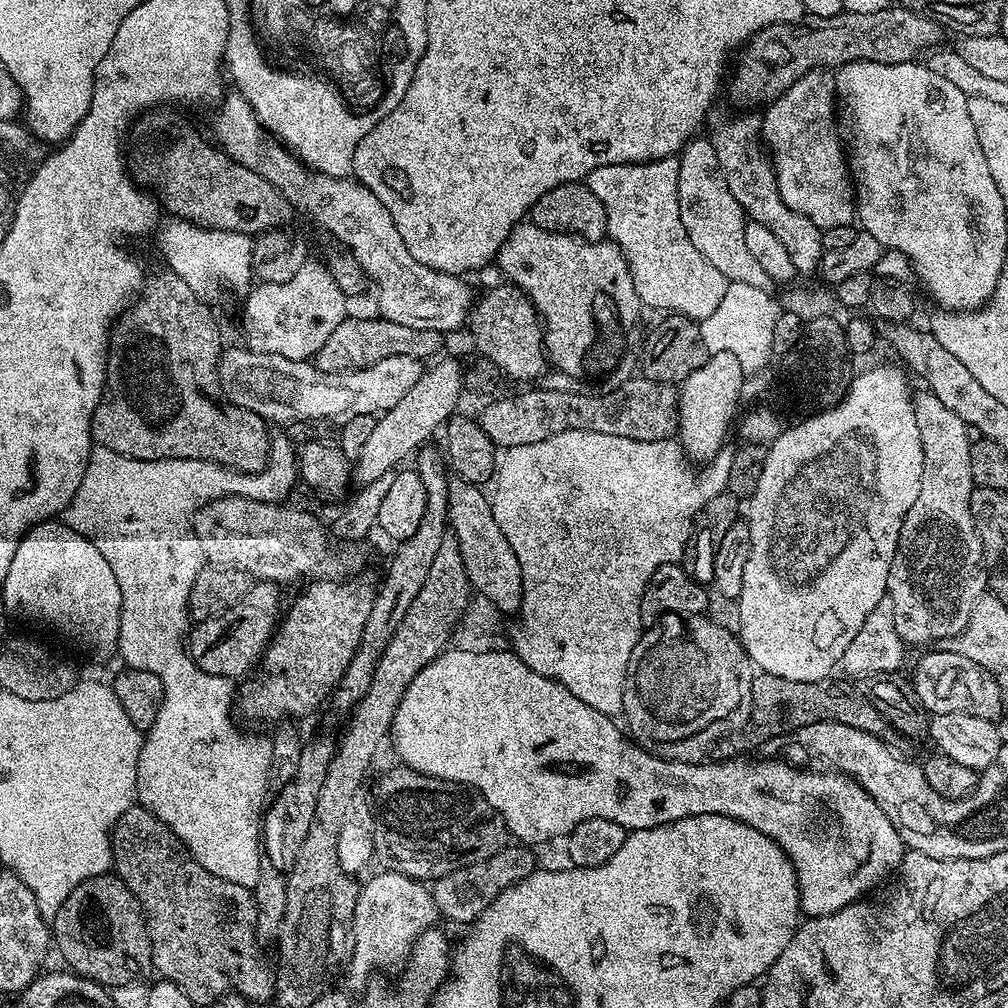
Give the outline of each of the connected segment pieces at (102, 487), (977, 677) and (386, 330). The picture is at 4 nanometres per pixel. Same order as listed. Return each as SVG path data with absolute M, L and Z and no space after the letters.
M273 435L266 457L267 464L261 472L238 472L234 468L225 468L222 464L215 464L213 460L135 460L126 458L122 454L114 454L114 450L93 447L86 474L82 474L82 486L74 494L74 498L62 513L63 527L82 534L110 562L110 570L114 570L114 578L118 578L118 586L122 590L122 614L120 615L120 629L118 630L118 642L116 648L125 661L127 667L146 670L150 674L156 674L161 679L164 687L162 706L158 710L158 718L154 718L154 726L150 726L144 736L144 745L138 754L138 770L136 771L136 800L147 812L154 815L177 836L188 849L188 853L203 866L210 874L218 878L226 878L226 882L238 882L238 886L246 886L253 889L258 882L259 862L262 857L262 843L257 837L257 811L260 809L261 792L264 792L264 779L268 777L271 764L271 739L264 736L247 736L238 725L232 721L232 708L234 712L234 692L232 696L233 681L227 676L215 676L206 674L192 659L188 657L186 641L190 631L190 617L188 615L188 599L190 598L190 586L194 586L194 578L198 578L200 571L206 566L202 542L198 542L196 532L192 528L192 517L196 515L198 502L215 500L225 494L234 496L250 496L253 500L265 502L280 502L284 495L298 484L298 452L293 441L287 435Z
M928 650L924 657L916 664L916 669L910 675L912 690L916 692L916 699L928 714L974 714L974 718L986 718L993 722L999 721L999 716L1004 712L1004 692L995 675L989 672L978 662L970 662L957 652L943 650Z
M381 316L358 320L347 318L316 352L314 363L316 368L323 372L353 372L392 356L410 356L414 359L427 360L426 358L436 355L441 350L444 340L443 333L438 331L418 330L417 327L390 322Z

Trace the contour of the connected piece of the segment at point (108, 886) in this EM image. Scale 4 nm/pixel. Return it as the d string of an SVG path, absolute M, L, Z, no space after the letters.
M105 874L86 878L62 902L58 914L51 917L50 932L54 937L54 948L60 951L60 956L69 964L71 971L95 984L103 984L109 989L117 988L123 984L135 984L145 979L147 972L153 971L152 951L150 950L150 934L144 921L144 911L140 903L130 894L127 886L115 874Z

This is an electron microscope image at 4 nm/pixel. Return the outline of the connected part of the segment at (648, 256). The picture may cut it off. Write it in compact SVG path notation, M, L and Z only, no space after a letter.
M667 156L661 160L647 160L645 164L598 166L598 170L587 176L586 183L602 206L606 206L608 236L626 258L641 305L645 309L661 308L664 314L689 316L699 322L718 310L718 302L722 302L722 294L726 294L730 281L694 250L694 242L690 242L690 234L686 234L686 226L682 226L682 214L678 210L679 165L676 156Z

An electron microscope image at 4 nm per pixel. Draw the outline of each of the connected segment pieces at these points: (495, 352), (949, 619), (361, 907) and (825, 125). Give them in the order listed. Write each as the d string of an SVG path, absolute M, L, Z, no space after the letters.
M500 282L497 288L490 289L481 300L479 297L473 303L472 311L468 313L466 328L467 331L472 331L472 340L476 343L477 350L480 351L477 353L483 359L498 365L505 377L513 376L516 380L532 380L528 382L536 382L549 371L550 361L544 346L542 321L537 316L536 308L529 302L528 297L511 283Z
M920 390L915 393L914 396L914 414L918 418L918 434L922 434L922 454L924 455L924 471L925 475L922 478L922 490L918 490L918 498L914 502L914 506L910 506L910 510L906 514L906 518L902 522L902 530L900 531L900 537L898 538L898 546L896 547L896 553L894 554L894 562L890 566L890 574L888 575L888 591L886 595L890 598L894 598L894 622L898 629L898 634L904 639L905 645L912 646L912 644L928 644L924 646L932 646L932 644L937 640L937 642L943 642L946 640L951 640L952 637L958 635L961 630L968 625L970 622L970 614L974 614L974 606L978 606L978 602L986 594L986 589L988 587L988 571L984 569L984 555L982 554L982 542L980 541L980 535L976 533L976 527L974 526L974 518L972 517L972 511L970 510L970 494L973 490L972 475L970 474L970 450L972 449L973 441L968 440L968 435L970 435L970 429L966 422L962 422L962 418L958 418L958 414L954 414L954 410L949 410L942 401L940 401L933 392L927 390Z
M380 872L378 876L363 881L354 906L350 959L346 964L348 984L352 988L363 989L369 983L368 975L375 968L399 969L407 961L417 938L438 920L436 904L427 883L401 872Z
M831 71L808 72L790 90L767 105L760 125L762 143L770 153L772 169L776 171L776 181L782 202L798 214L806 214L810 222L820 229L846 226L857 219L854 185L848 171L844 145L838 131L838 105L836 102L836 78Z

